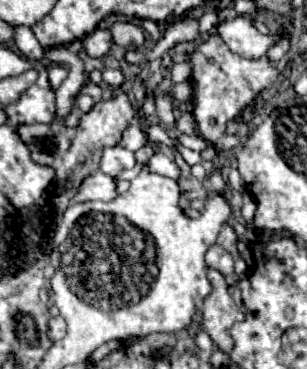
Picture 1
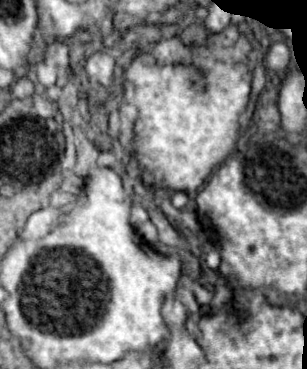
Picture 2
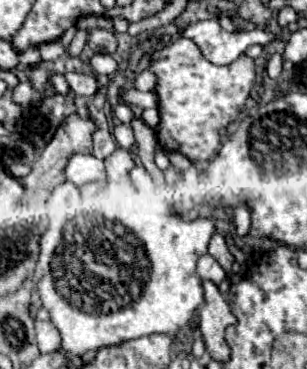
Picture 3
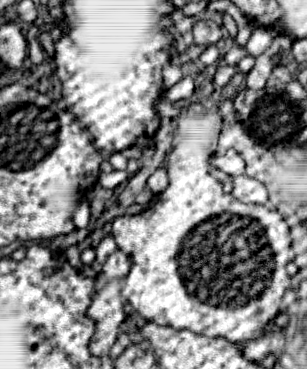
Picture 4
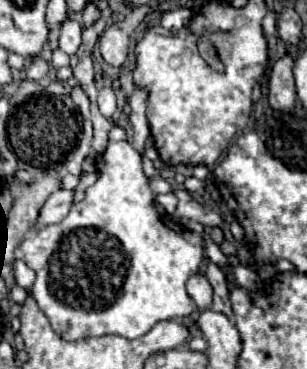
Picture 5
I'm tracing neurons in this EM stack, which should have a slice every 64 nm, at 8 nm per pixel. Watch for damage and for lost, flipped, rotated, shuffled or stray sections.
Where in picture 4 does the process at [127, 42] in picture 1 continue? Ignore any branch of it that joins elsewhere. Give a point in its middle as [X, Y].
[206, 32]

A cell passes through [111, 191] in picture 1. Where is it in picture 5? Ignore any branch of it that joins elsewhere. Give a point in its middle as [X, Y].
[58, 207]

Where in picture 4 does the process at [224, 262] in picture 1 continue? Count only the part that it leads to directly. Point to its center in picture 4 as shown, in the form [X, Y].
[117, 267]

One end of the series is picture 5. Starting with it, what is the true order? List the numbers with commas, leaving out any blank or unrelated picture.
5, 2, 4, 3, 1

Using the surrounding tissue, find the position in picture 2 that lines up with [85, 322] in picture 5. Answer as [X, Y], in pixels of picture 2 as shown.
[57, 345]

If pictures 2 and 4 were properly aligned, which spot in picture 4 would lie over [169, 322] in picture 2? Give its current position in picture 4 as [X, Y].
[120, 284]

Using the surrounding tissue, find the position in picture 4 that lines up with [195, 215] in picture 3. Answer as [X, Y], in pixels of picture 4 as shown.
[131, 208]

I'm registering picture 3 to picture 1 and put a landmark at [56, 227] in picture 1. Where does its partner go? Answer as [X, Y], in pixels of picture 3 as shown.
[48, 229]

